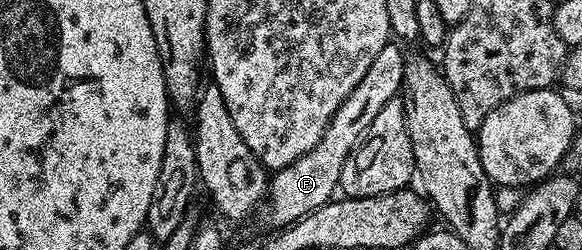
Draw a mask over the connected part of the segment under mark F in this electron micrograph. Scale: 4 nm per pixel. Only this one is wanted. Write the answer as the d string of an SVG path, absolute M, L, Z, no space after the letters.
M388 44L377 52L377 57L373 64L365 71L365 76L361 76L361 84L345 96L341 108L329 120L321 140L305 152L293 164L289 164L283 170L274 171L269 178L269 203L271 207L267 210L267 218L275 225L275 228L282 228L291 225L292 222L299 221L306 214L311 214L317 208L321 208L325 203L332 201L339 190L341 180L341 168L345 168L345 160L353 152L363 133L373 124L373 116L389 104L400 93L403 85L403 72L405 70L404 47L399 44Z

